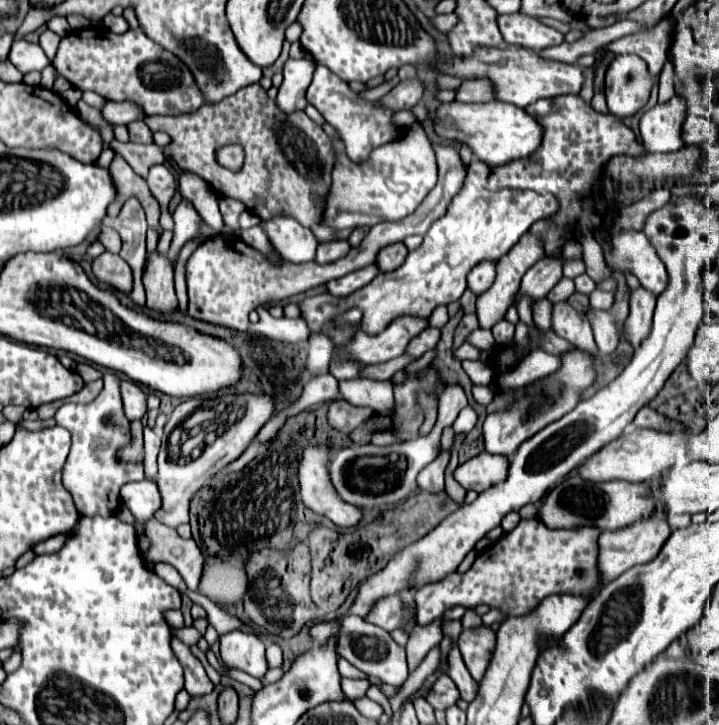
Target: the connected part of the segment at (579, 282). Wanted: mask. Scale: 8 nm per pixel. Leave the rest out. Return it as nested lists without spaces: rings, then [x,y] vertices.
[[[586,274],[579,275],[574,279],[577,292],[589,295],[595,288],[595,282]]]

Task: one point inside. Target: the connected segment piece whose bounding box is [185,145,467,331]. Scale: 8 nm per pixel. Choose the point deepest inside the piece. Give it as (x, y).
(226, 279)

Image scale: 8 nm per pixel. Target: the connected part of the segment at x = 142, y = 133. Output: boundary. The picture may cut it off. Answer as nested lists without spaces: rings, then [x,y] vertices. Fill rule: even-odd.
[[[133,121],[127,125],[133,143],[153,143],[153,131],[143,121]]]

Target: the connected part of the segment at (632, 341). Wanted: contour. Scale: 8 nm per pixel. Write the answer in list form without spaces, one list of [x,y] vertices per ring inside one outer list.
[[[639,287],[637,291],[631,293],[629,307],[631,309],[629,309],[629,317],[625,321],[625,339],[633,349],[637,349],[651,331],[655,297],[649,291],[645,291],[645,287]]]

